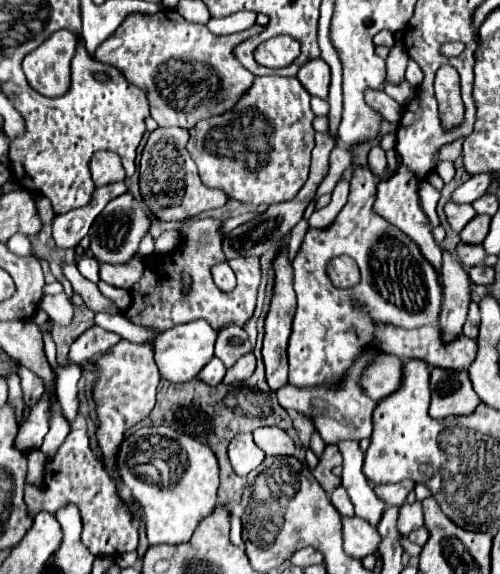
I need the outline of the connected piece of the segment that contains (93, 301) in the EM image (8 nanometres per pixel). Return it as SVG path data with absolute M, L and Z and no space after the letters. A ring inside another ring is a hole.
M76 264L64 266L62 270L64 270L64 276L70 280L70 284L72 284L72 288L74 288L74 294L80 294L82 300L84 300L84 304L86 304L90 310L94 310L94 312L110 312L110 314L116 314L116 312L118 312L118 308L116 308L108 298L104 298L104 296L100 294L100 290L98 290L96 284L90 282L90 280L86 280L86 278L76 270Z

